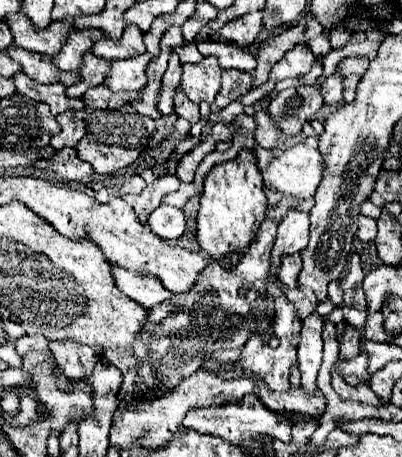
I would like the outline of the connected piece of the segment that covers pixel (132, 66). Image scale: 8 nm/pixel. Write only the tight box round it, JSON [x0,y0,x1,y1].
[102,54,152,92]

